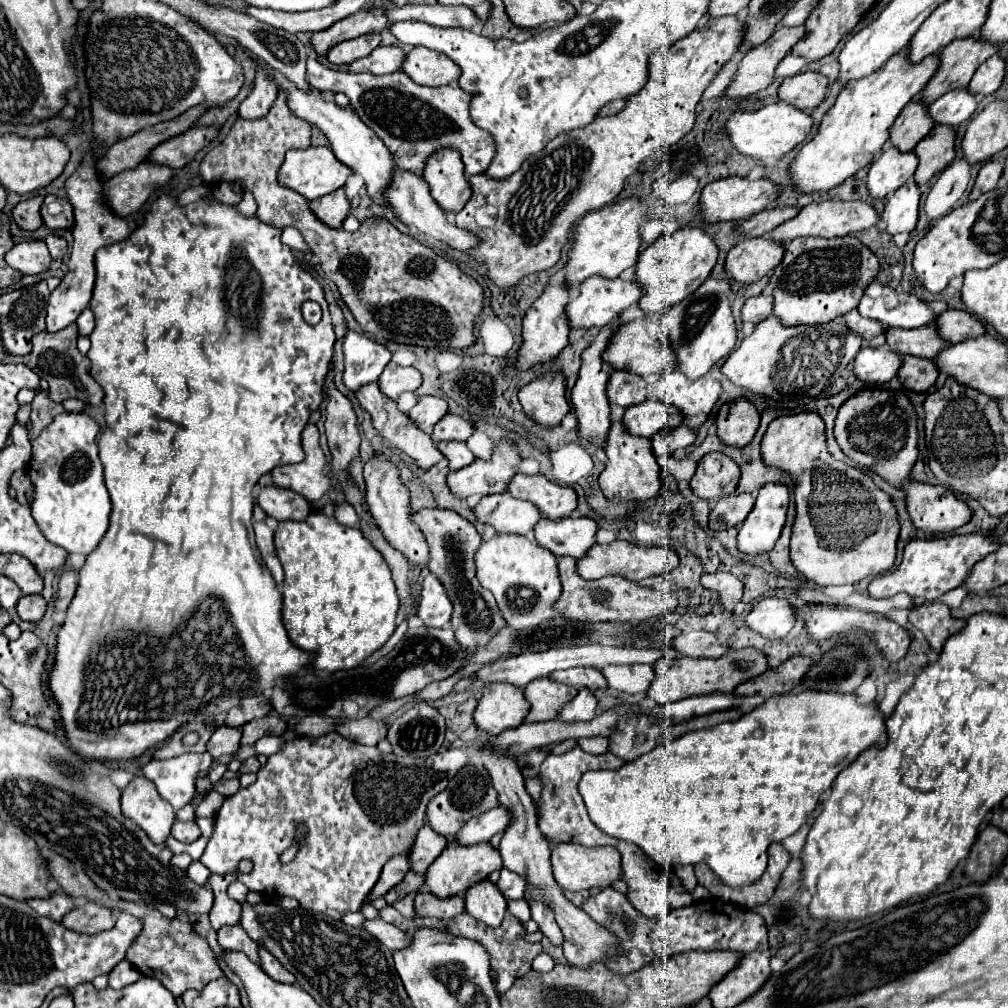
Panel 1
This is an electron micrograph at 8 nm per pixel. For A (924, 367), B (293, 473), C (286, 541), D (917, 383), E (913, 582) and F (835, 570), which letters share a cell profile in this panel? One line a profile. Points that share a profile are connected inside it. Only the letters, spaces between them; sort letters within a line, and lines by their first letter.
A D
B
C
E
F

